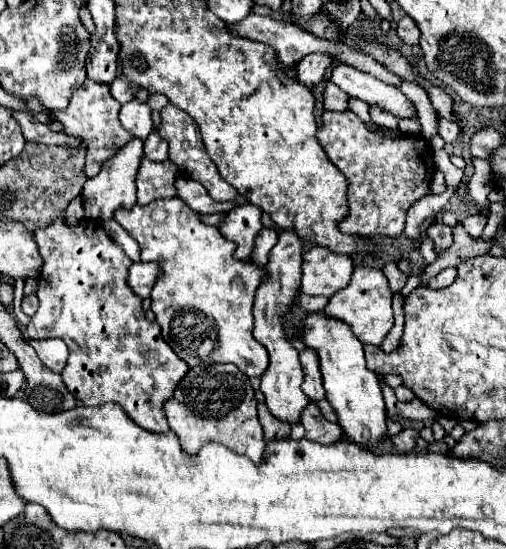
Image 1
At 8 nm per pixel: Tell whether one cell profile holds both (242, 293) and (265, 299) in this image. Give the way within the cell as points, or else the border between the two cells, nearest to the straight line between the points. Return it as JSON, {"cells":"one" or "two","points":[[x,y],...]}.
{"cells":"two","points":[[261,377],[268,368],[269,355],[266,348],[253,334],[253,304],[256,289],[262,282],[262,279],[265,278],[265,271],[263,269]]}

